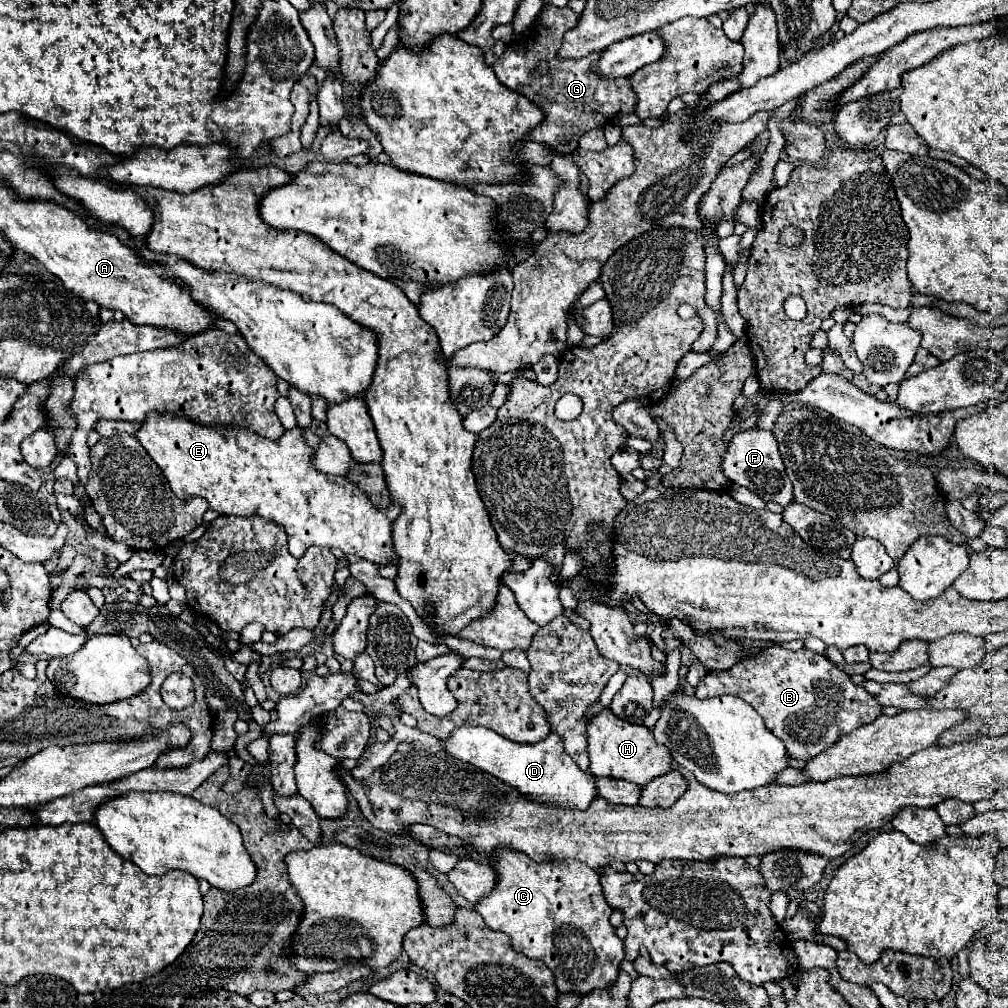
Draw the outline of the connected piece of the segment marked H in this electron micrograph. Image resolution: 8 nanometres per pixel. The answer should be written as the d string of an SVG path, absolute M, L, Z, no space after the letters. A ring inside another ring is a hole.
M609 708L601 710L587 726L587 742L589 742L589 760L591 760L589 770L595 776L627 780L645 786L657 776L671 772L673 764L671 754L667 752L667 748L663 748L663 744L655 742L653 732L645 726L629 724L617 718Z

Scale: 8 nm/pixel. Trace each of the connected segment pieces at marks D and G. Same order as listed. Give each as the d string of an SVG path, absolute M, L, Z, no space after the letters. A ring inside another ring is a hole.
M461 726L443 744L451 756L489 772L531 802L587 810L591 800L597 798L595 776L589 770L577 768L571 756L563 750L563 742L557 734L549 734L545 740L535 744L519 744L483 726Z
M545 4L533 22L531 34L509 42L503 56L493 64L493 70L501 84L507 84L507 88L517 90L531 102L539 104L545 114L545 120L529 134L529 138L533 142L547 144L557 154L573 154L579 146L579 138L585 132L593 128L603 128L619 114L635 112L635 92L631 88L629 78L605 80L593 72L593 64L599 60L601 54L591 54L579 60L563 60L557 56L565 32L575 28L577 22L579 14L573 12L569 6L557 8ZM543 60L547 62L549 76L535 78L533 72Z

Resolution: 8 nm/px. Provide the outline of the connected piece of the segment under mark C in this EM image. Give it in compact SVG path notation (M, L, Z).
M505 848L495 852L495 864L491 862L491 866L497 872L497 886L477 904L477 912L483 916L489 928L505 932L511 938L509 944L517 952L543 962L553 972L559 994L585 996L595 988L607 988L615 982L615 976L619 976L619 966L625 960L625 946L615 934L615 928L609 924L613 910L605 902L599 874L593 868L581 864L579 860L567 858L533 862L529 856Z

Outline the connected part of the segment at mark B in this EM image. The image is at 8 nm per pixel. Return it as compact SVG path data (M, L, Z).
M771 646L753 658L737 662L725 672L709 672L695 688L695 698L705 700L711 696L739 696L749 702L765 720L767 728L785 742L791 758L811 760L843 734L871 724L881 716L881 704L851 682L847 674L837 670L825 656L801 648L797 652L781 646Z

